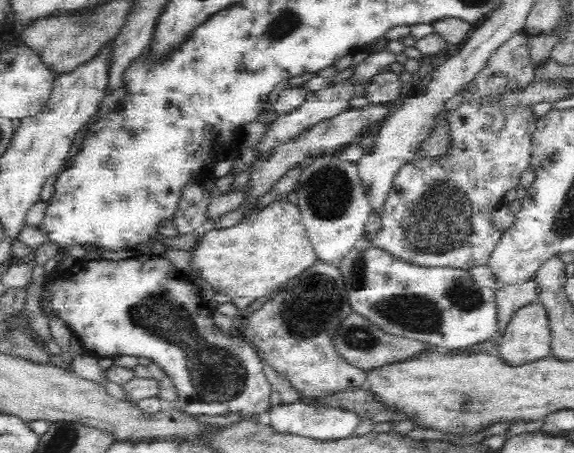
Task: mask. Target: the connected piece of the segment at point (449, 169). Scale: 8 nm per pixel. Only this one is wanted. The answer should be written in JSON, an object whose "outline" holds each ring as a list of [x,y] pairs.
{"outline":[[[524,30],[512,35],[506,43],[492,52],[488,62],[476,78],[468,84],[466,95],[454,111],[444,111],[449,148],[438,157],[415,156],[407,167],[400,167],[398,175],[380,213],[380,231],[369,235],[376,246],[392,255],[420,267],[451,267],[466,270],[484,266],[492,250],[500,241],[503,231],[492,223],[492,213],[503,206],[504,195],[510,189],[519,188],[521,175],[530,167],[532,135],[536,129],[536,115],[532,104],[488,104],[486,99],[500,101],[504,95],[526,91],[528,85],[536,84],[537,76],[530,64],[529,42],[532,37]]]}

